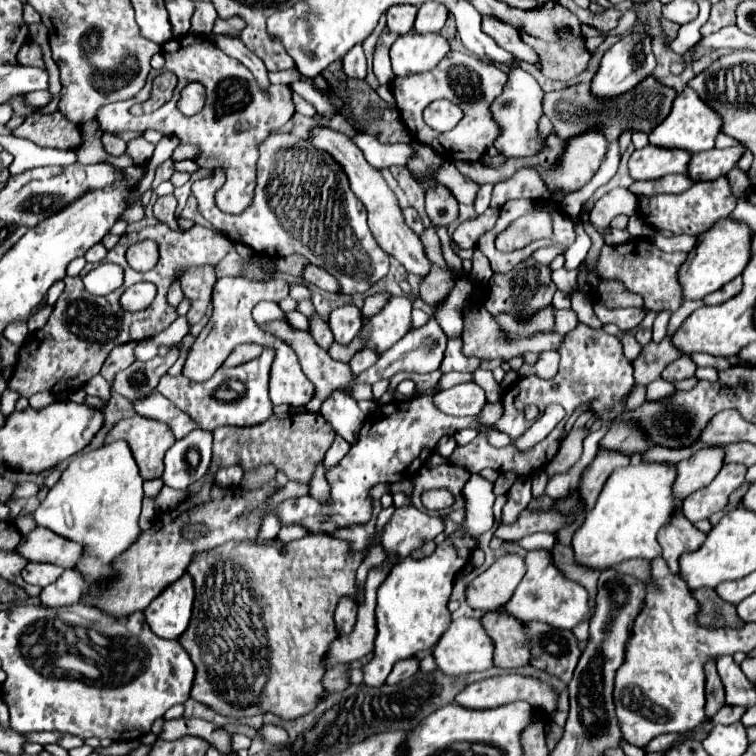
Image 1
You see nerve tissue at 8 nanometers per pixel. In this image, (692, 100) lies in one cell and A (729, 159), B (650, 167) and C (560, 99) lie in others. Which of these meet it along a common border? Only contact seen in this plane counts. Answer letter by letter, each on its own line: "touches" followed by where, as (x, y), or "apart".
A: touches (702, 150)
B: touches (670, 149)
C: touches (666, 116)

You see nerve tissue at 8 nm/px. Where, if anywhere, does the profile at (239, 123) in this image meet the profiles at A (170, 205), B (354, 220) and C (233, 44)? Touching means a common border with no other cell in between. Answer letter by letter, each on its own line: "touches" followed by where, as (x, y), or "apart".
A: apart
B: touches (225, 181)
C: touches (242, 63)

